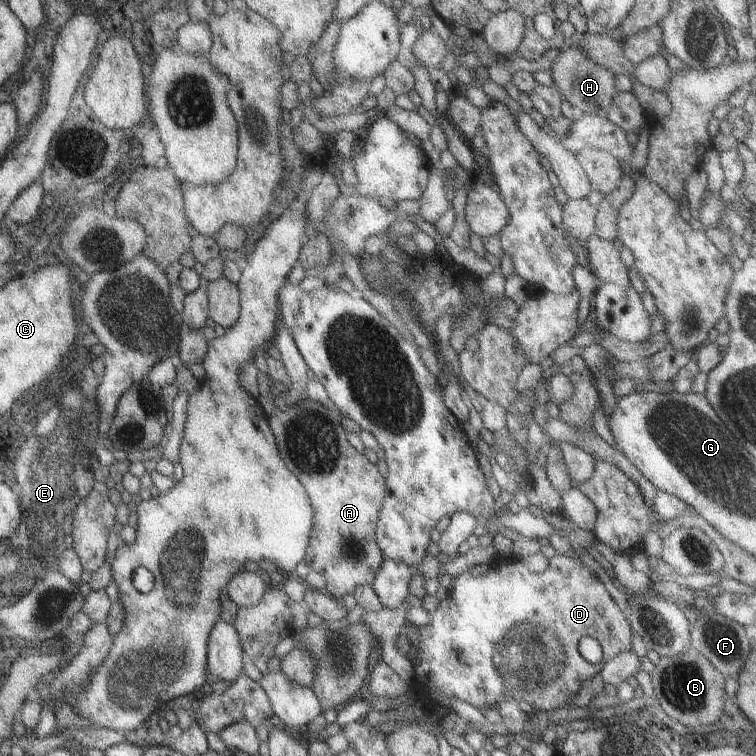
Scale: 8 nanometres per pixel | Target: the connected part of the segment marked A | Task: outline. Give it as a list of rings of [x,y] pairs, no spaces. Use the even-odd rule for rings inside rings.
[[[309,398],[299,400],[293,406],[286,406],[285,410],[275,408],[275,412],[267,416],[267,424],[277,442],[281,460],[285,462],[287,470],[301,482],[313,510],[313,524],[303,562],[323,577],[323,591],[338,600],[346,594],[352,594],[355,586],[371,584],[384,559],[373,536],[373,526],[377,524],[375,514],[385,494],[383,476],[363,453],[347,444],[346,432],[341,427],[341,417],[340,412],[331,404],[324,405]]]

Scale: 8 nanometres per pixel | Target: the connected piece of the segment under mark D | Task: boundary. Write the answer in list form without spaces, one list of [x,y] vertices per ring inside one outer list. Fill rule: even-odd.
[[[555,553],[548,560],[543,572],[529,572],[521,564],[519,558],[512,556],[509,562],[503,562],[503,564],[494,568],[489,568],[481,576],[471,576],[469,572],[463,571],[457,574],[452,581],[453,584],[451,584],[449,594],[443,600],[439,601],[435,611],[429,614],[429,624],[423,626],[423,628],[417,628],[417,635],[419,635],[419,641],[415,643],[417,660],[412,662],[413,670],[415,670],[415,678],[417,680],[425,680],[425,684],[423,684],[425,690],[433,690],[435,688],[439,696],[461,700],[467,704],[471,704],[471,706],[474,706],[479,711],[482,710],[482,707],[497,706],[503,700],[511,699],[515,699],[518,702],[518,706],[526,714],[534,711],[547,712],[548,710],[555,710],[555,708],[571,707],[571,702],[575,694],[577,694],[582,685],[587,684],[599,672],[606,660],[613,658],[619,652],[631,650],[629,645],[629,642],[631,642],[631,628],[627,624],[627,620],[625,620],[625,612],[615,605],[615,602],[611,599],[601,581],[599,581],[599,578],[591,572],[590,568],[583,565],[579,559],[576,560],[575,558]],[[583,636],[595,638],[599,643],[602,654],[599,662],[590,664],[579,655],[577,642]]]

